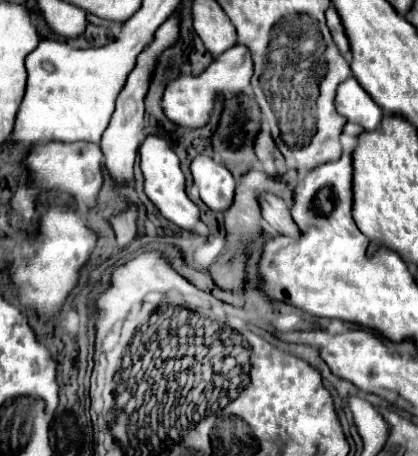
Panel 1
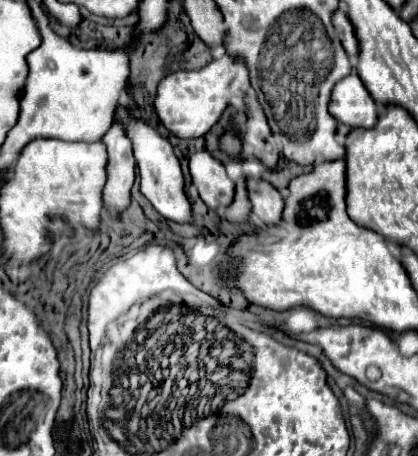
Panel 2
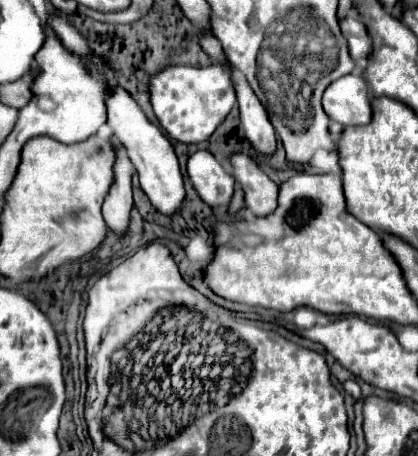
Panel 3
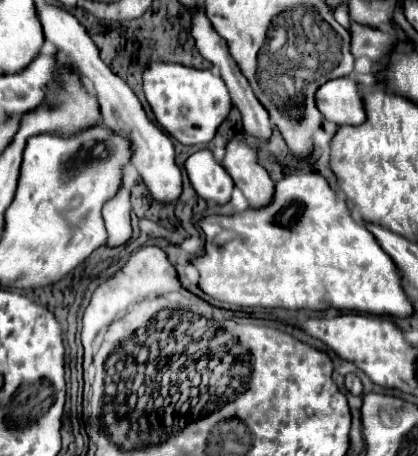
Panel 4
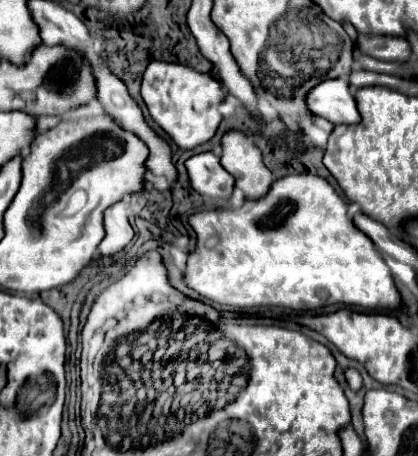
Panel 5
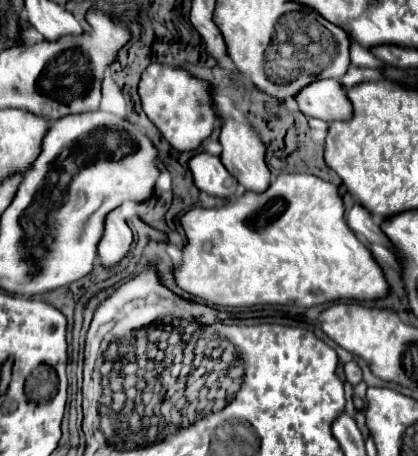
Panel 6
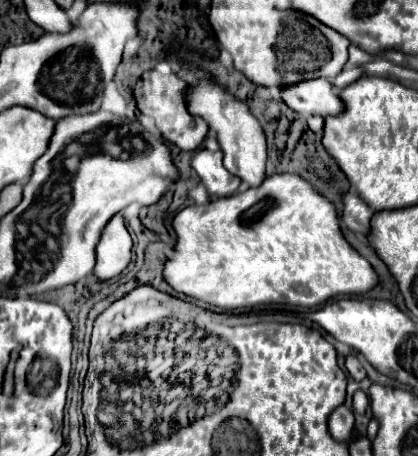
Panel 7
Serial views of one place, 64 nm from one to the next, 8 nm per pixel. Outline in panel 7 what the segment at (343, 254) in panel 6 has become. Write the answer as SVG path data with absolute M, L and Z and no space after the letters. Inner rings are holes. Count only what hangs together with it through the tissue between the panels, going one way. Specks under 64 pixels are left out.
M274 174L270 178L264 180L264 184L260 188L250 188L246 192L236 192L228 198L214 198L210 204L206 206L186 206L184 210L180 210L176 216L174 216L174 222L172 222L174 230L176 230L176 236L178 236L178 244L174 248L174 256L166 262L164 266L164 278L166 282L186 294L186 296L192 296L196 300L202 300L206 304L212 304L216 308L222 308L222 310L236 310L236 308L252 308L252 306L258 306L258 304L292 304L292 306L306 306L306 308L312 308L312 306L318 306L318 304L324 304L326 300L330 298L338 298L338 296L358 296L358 294L366 294L368 290L376 288L378 284L378 274L376 270L370 266L370 262L356 250L352 248L352 244L346 240L342 228L340 228L340 220L338 220L338 214L336 214L336 206L334 202L330 202L326 196L322 196L308 180L304 180L302 176L298 174Z

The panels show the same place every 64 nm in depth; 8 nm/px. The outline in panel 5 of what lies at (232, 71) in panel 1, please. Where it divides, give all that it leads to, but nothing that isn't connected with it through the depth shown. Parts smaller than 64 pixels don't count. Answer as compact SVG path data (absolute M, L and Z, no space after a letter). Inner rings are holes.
M152 60L142 76L142 98L150 110L152 120L182 148L192 150L206 144L222 122L220 104L226 100L222 82L212 74L202 74L190 66Z

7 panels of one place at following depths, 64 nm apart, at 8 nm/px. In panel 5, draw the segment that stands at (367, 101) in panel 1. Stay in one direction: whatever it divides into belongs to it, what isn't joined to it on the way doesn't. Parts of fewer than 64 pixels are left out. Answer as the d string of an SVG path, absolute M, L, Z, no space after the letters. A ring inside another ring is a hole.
M346 78L324 80L308 94L308 106L316 116L330 120L332 124L356 124L360 122L358 106Z

